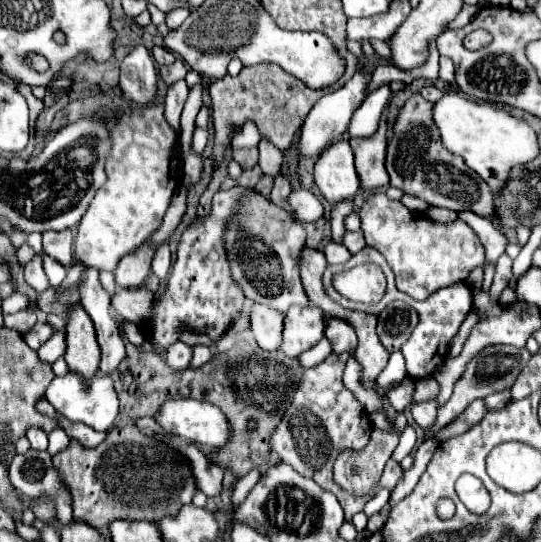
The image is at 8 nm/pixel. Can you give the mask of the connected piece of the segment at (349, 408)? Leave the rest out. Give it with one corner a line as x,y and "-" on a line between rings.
347,353
329,355
325,363
319,363
303,373
289,409
269,439
271,453
275,453
283,463
289,463
299,475
319,483
323,489
329,481
333,481
333,463
337,455
343,449
365,447
373,431
365,409
343,385
343,369
347,359

